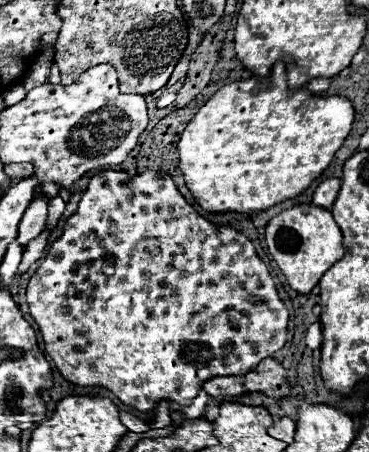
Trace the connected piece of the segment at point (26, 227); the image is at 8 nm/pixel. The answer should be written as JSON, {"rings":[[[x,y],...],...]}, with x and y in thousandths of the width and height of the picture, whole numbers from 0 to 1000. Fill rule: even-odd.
{"rings":[[[108,423],[103,436],[87,440],[87,449],[76,454],[60,489],[54,489],[54,511],[49,511],[49,533],[60,542],[70,542],[81,529],[92,529],[98,520],[108,520],[125,502],[125,485],[130,485],[130,436]]]}

